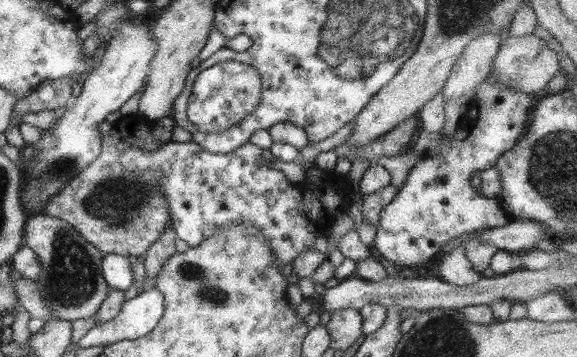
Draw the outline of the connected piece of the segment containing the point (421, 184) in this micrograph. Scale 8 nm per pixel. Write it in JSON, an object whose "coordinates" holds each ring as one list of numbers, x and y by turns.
{"coordinates":[[492,71,486,74,486,78,473,90,472,95,470,105,458,129,448,138,447,151,436,155,435,159,419,160,412,166,402,188,397,190,396,196,382,208,379,214,379,225,375,229,372,250,397,267,412,267,424,263,434,253,447,247,450,240,463,233,503,227,510,222,504,210,498,205,498,201,482,197,474,192,471,186,471,176,478,170,494,167,496,161,516,145,529,125,530,113,538,96,524,95,507,85,499,85]]}

